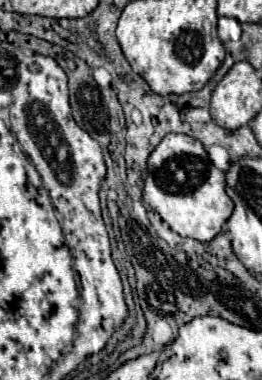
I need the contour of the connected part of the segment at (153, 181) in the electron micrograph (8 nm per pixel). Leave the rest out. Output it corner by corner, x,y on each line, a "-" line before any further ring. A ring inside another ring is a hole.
166,135
148,157
148,177
144,181
144,201
160,213
162,221
182,237
208,243
220,231
234,211
226,195
224,173
212,165
202,143
188,135

